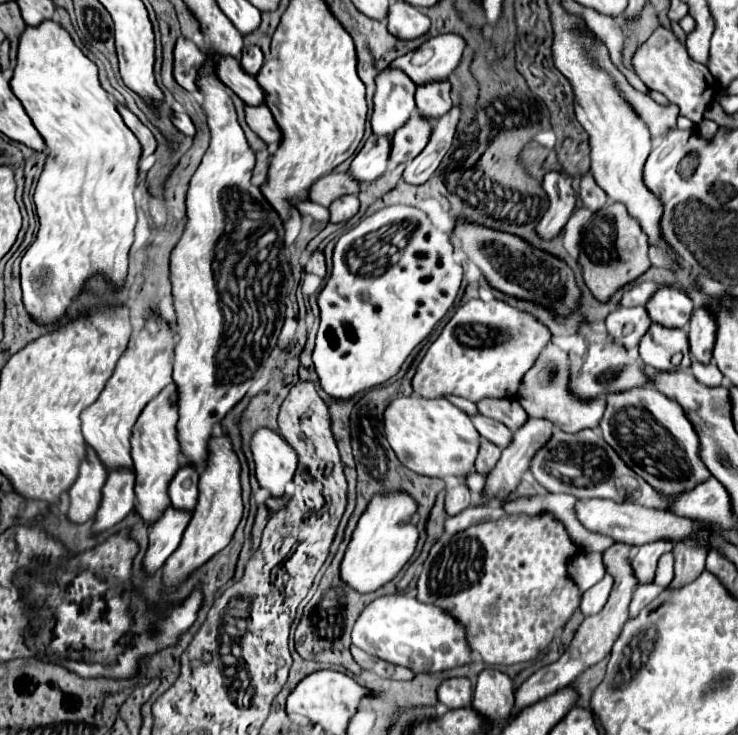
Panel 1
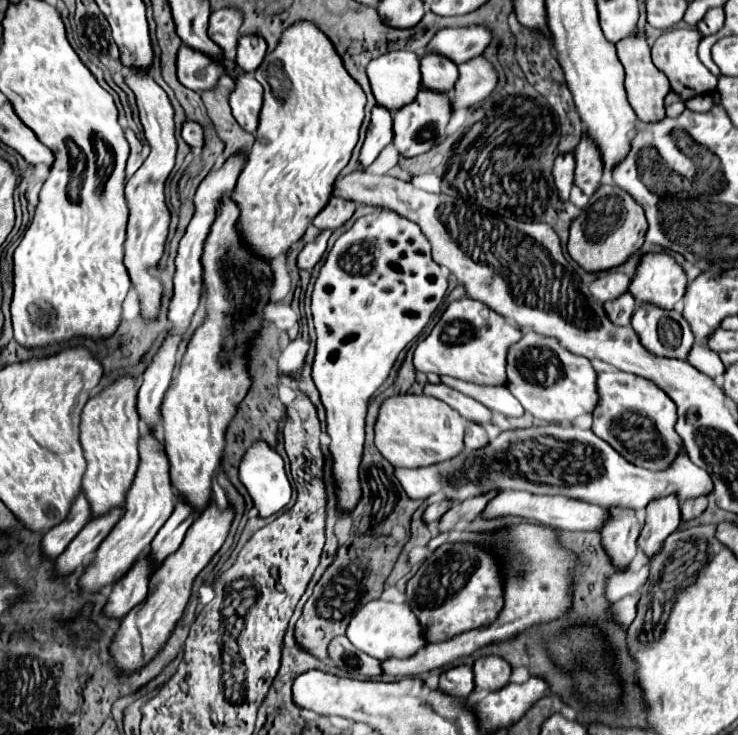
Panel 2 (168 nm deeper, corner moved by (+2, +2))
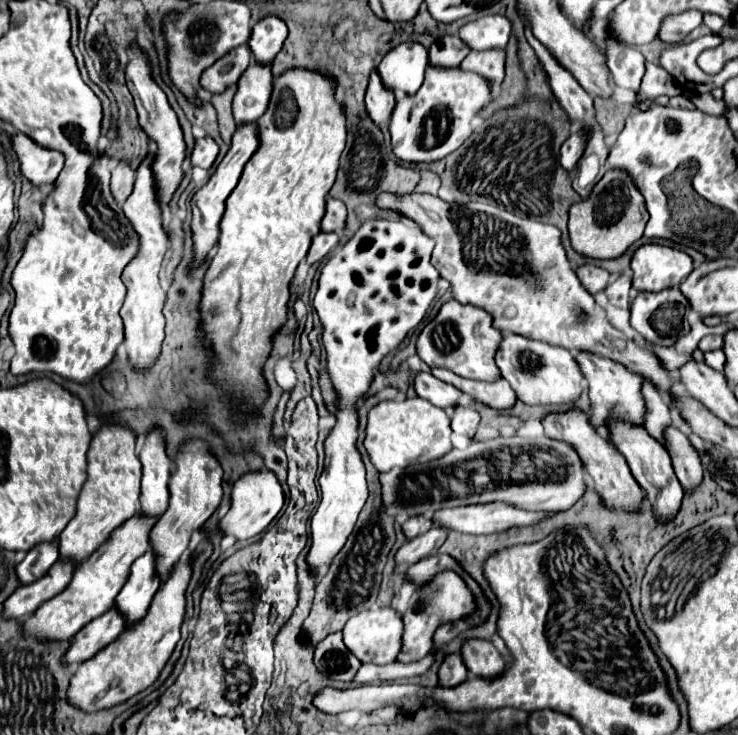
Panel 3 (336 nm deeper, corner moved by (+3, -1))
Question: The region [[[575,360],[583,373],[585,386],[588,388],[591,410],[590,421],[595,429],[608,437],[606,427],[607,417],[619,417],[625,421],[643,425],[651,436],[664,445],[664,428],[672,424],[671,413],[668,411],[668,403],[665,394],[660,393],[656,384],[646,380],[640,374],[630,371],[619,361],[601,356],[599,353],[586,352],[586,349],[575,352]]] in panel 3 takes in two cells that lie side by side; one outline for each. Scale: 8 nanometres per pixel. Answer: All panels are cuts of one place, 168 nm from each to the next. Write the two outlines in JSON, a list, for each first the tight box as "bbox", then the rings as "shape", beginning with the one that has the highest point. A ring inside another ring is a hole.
[{"bbox":[575,349,646,437],"shape":[[[586,349],[576,351],[575,360],[579,365],[580,372],[583,373],[585,386],[589,391],[588,396],[592,406],[590,421],[595,429],[608,437],[606,420],[612,415],[625,421],[643,425],[643,415],[646,408],[641,394],[642,376],[640,374],[630,371],[619,361],[611,360],[611,358],[601,356],[599,353],[586,352]]]},{"bbox":[641,377,672,445],"shape":[[[642,377],[641,394],[646,408],[642,421],[643,427],[659,443],[664,445],[664,428],[672,424],[666,396],[660,393],[660,390],[656,388],[656,384],[652,384],[651,380],[646,380],[646,377]]]}]

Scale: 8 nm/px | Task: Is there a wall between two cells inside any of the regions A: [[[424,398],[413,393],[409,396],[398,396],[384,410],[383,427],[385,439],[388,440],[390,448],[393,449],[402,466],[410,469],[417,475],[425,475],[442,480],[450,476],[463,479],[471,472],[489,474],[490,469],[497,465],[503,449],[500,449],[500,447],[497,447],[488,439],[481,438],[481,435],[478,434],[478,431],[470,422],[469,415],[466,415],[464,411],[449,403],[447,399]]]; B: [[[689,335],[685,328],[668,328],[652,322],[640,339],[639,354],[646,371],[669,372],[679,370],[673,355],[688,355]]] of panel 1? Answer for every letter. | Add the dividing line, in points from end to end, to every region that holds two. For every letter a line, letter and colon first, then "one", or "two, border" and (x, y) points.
A: two, border (480, 437), (474, 461), (475, 471)
B: one

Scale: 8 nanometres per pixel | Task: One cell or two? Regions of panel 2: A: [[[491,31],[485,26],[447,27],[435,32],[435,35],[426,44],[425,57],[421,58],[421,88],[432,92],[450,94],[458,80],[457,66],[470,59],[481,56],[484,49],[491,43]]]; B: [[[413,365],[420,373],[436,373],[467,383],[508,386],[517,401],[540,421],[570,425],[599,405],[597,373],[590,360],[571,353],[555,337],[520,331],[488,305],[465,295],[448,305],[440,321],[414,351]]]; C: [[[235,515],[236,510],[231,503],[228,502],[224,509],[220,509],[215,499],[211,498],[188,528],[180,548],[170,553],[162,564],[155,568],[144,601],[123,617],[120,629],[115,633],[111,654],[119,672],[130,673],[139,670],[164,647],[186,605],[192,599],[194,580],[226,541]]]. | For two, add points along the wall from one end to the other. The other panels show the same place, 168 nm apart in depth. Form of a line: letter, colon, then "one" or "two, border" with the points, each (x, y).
A: two, border (425, 56), (429, 53), (435, 53), (448, 58), (457, 65)
B: two, border (523, 333), (507, 351), (507, 385)
C: one

